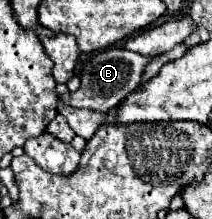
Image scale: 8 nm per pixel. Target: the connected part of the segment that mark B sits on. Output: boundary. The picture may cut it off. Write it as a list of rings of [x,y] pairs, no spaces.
[[[116,46],[102,50],[86,60],[80,72],[80,80],[82,80],[80,90],[72,94],[64,94],[62,100],[74,108],[90,108],[94,112],[108,112],[110,108],[118,106],[140,84],[142,74],[152,60],[154,58],[144,58],[144,54],[136,54],[132,50],[124,50]]]

